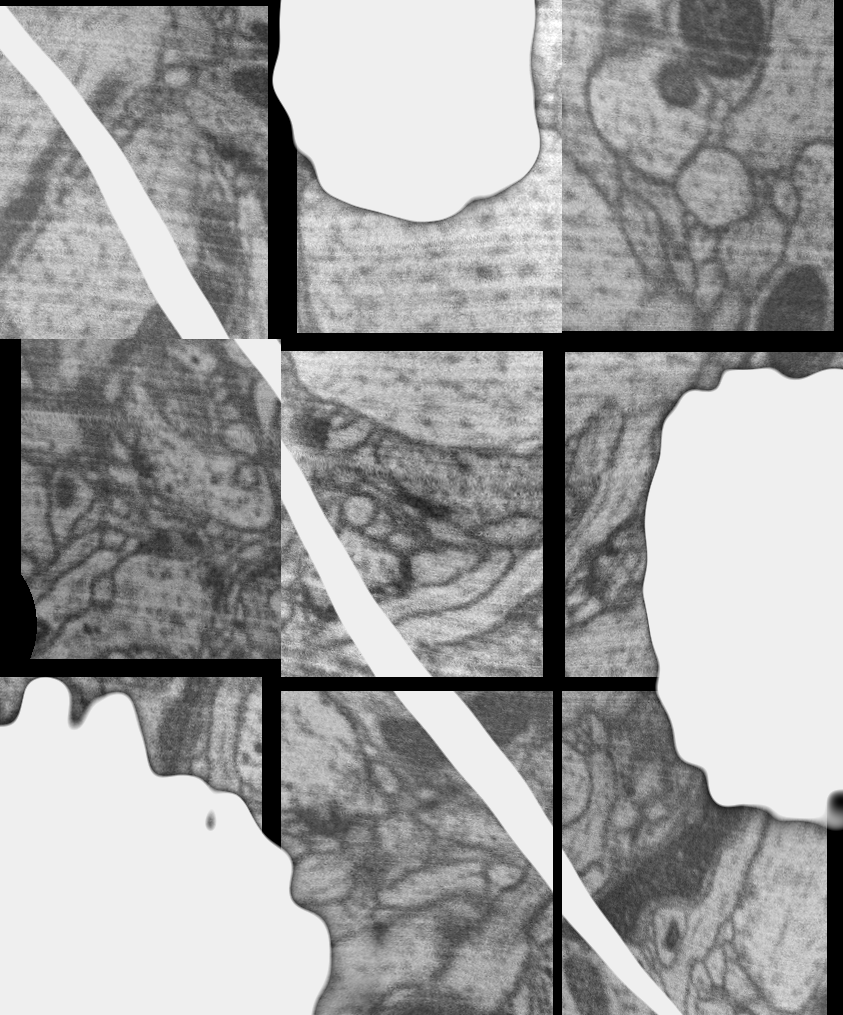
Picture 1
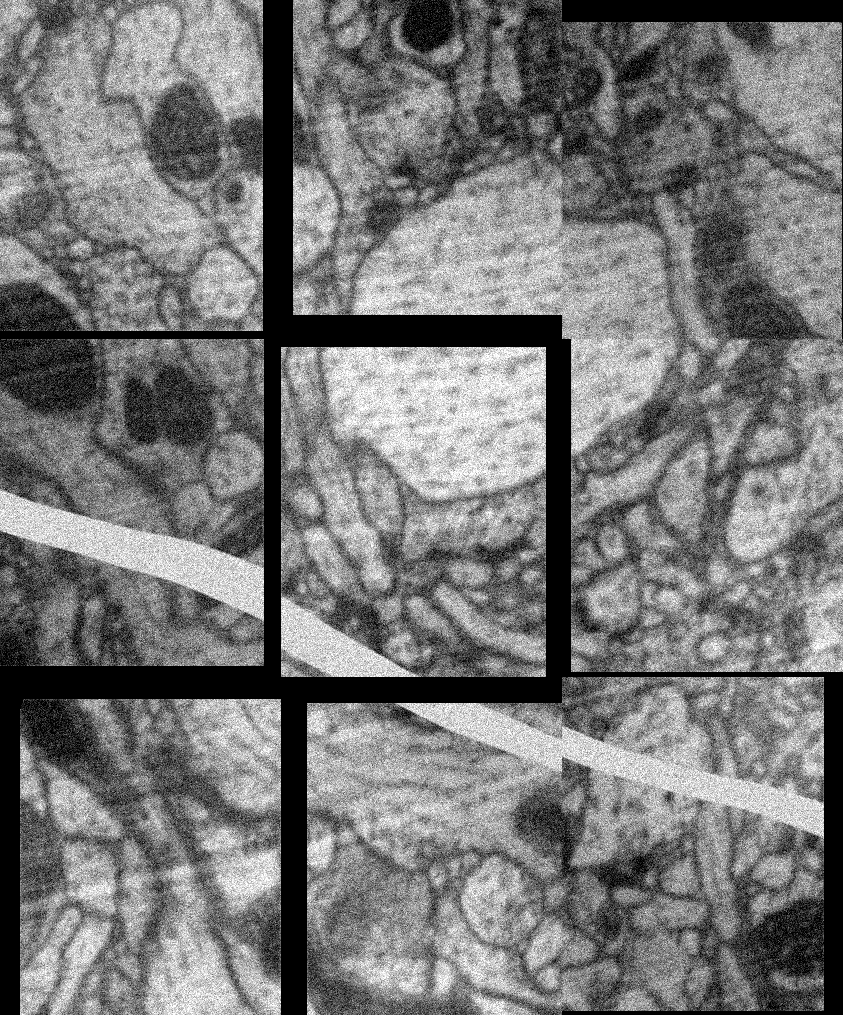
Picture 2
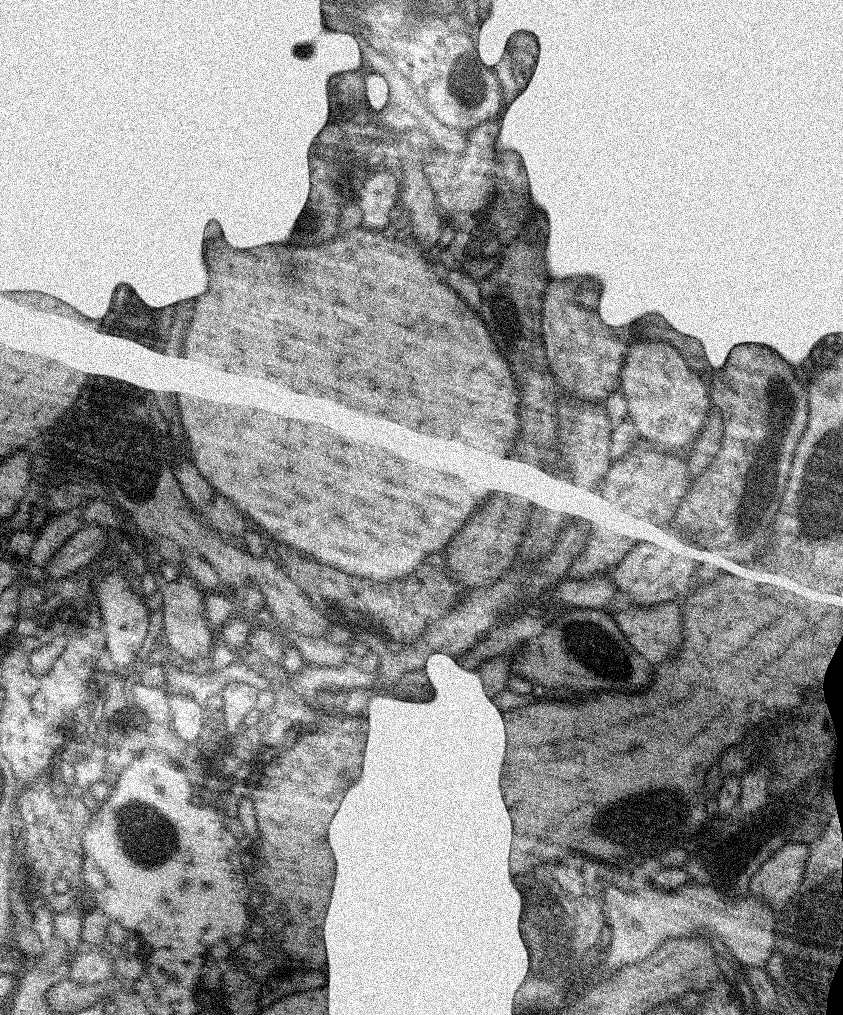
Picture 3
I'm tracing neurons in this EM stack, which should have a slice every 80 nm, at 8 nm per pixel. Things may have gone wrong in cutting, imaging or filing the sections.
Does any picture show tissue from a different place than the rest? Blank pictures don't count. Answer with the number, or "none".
none

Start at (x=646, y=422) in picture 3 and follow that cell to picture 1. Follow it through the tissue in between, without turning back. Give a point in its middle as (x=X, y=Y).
(x=717, y=190)

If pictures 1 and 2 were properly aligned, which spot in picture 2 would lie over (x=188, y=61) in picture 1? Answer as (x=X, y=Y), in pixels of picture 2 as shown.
(x=702, y=95)

